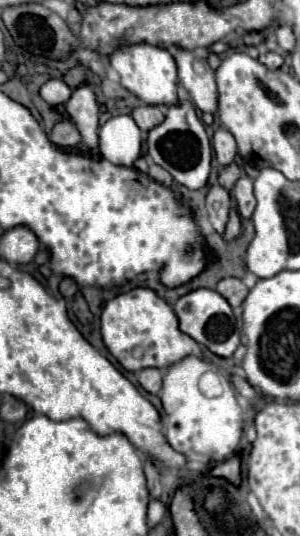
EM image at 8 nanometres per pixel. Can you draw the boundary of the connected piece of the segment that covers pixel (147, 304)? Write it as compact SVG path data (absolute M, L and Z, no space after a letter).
M137 286L129 292L121 292L103 304L101 336L107 350L129 372L139 372L149 366L167 368L167 364L173 364L175 360L181 360L189 354L201 356L201 346L191 336L181 332L173 308L147 286Z

